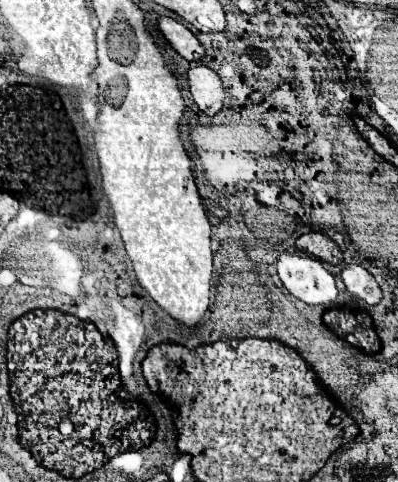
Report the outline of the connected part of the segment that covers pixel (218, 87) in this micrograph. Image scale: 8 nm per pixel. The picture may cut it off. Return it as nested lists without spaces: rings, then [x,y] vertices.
[[[190,67],[186,73],[188,85],[190,85],[190,93],[194,103],[200,107],[200,111],[204,111],[206,115],[216,115],[222,109],[222,101],[224,101],[224,87],[218,79],[218,75],[204,67]]]

